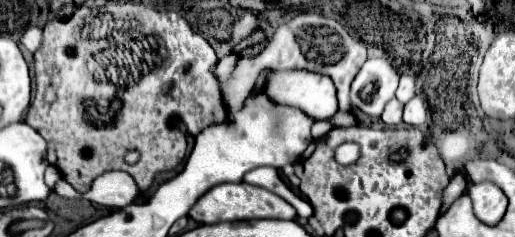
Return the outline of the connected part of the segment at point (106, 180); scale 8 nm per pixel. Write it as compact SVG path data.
M106 171L104 175L96 177L92 187L84 193L84 197L92 203L122 209L138 199L138 185L134 179L124 171Z

